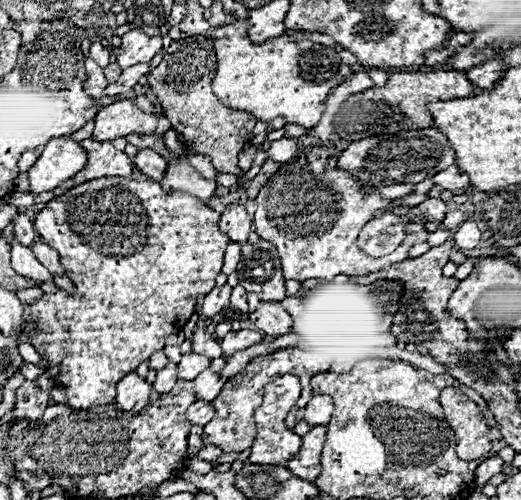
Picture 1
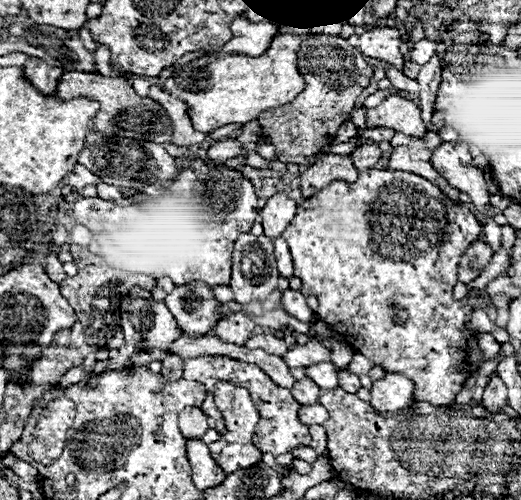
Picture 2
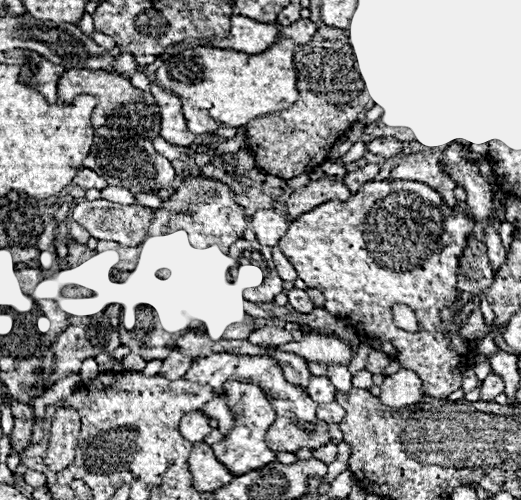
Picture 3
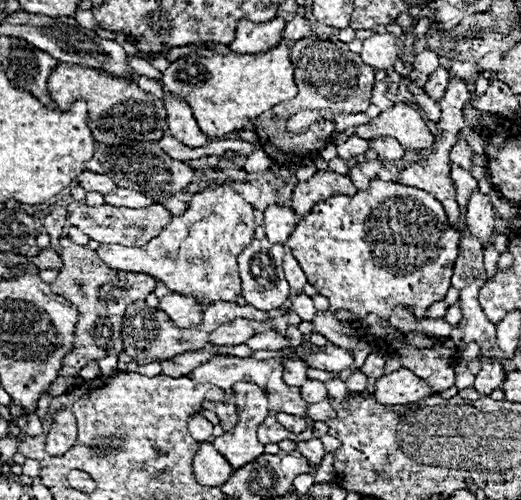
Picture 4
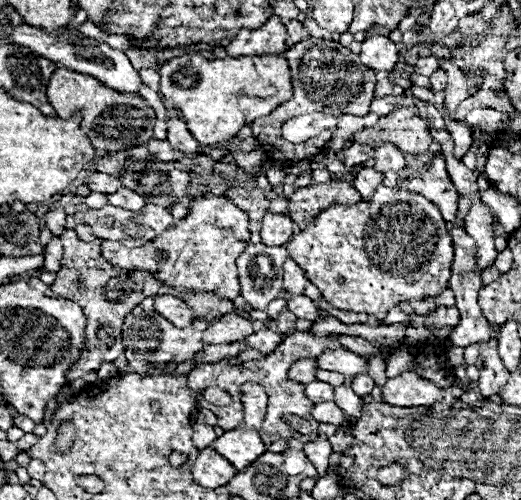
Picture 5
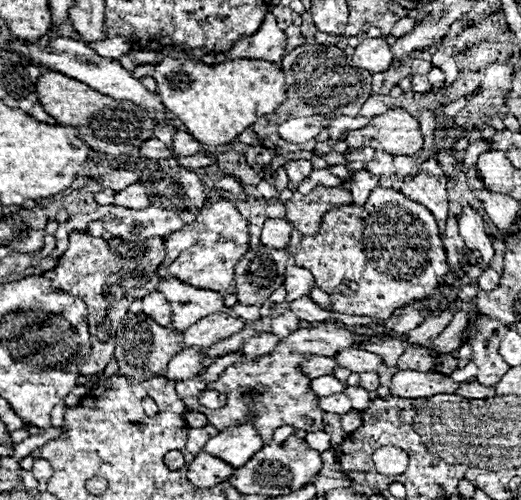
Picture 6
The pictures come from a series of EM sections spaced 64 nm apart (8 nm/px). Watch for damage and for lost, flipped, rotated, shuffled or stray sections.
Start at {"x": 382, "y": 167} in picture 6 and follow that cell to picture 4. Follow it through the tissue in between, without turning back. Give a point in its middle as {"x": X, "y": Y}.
{"x": 389, "y": 152}

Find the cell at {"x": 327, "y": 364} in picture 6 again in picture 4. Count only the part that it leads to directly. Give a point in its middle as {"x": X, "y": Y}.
{"x": 295, "y": 373}

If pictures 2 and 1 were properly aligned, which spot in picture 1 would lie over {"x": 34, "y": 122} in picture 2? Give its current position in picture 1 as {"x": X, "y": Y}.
{"x": 500, "y": 126}

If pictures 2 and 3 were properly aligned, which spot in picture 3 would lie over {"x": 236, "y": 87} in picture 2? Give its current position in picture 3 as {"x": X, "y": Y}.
{"x": 231, "y": 82}

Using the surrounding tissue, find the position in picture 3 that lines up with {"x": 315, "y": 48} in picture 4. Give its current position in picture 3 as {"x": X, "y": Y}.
{"x": 320, "y": 55}

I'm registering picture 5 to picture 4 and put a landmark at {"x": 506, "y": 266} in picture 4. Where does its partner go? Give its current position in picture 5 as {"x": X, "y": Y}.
{"x": 507, "y": 264}

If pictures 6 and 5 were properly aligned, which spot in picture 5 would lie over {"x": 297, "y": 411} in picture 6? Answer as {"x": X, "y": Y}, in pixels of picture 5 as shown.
{"x": 296, "y": 420}

